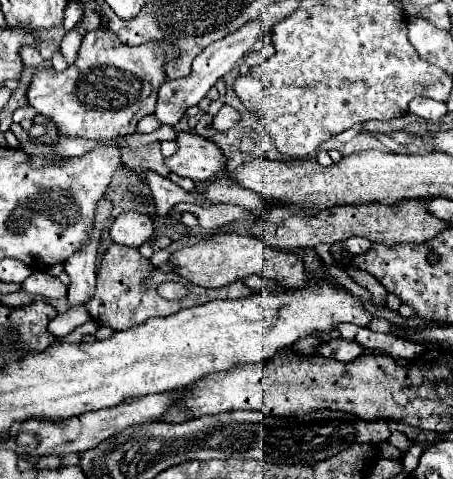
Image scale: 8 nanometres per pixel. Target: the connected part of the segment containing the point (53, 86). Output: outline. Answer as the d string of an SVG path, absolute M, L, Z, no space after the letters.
M99 26L85 34L75 64L63 72L53 68L35 70L27 88L27 100L37 114L51 120L61 136L107 140L135 134L137 122L155 112L157 90L167 80L163 64L178 55L177 46L163 40L131 48L117 40L113 32Z

